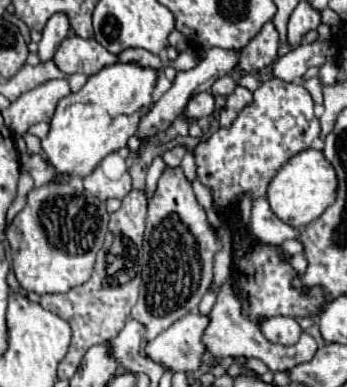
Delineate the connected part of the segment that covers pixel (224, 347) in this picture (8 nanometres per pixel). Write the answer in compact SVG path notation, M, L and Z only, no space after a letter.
M231 279L217 293L217 301L215 301L215 305L213 305L211 313L209 313L207 331L203 331L203 345L216 358L249 356L261 359L261 361L265 361L265 365L271 371L289 371L299 363L311 361L315 351L317 351L317 341L309 333L303 333L299 343L289 345L289 347L283 347L279 343L271 343L269 339L265 339L263 333L259 331L259 327L255 323L251 323L241 313L241 301L237 297L237 289L235 289Z

